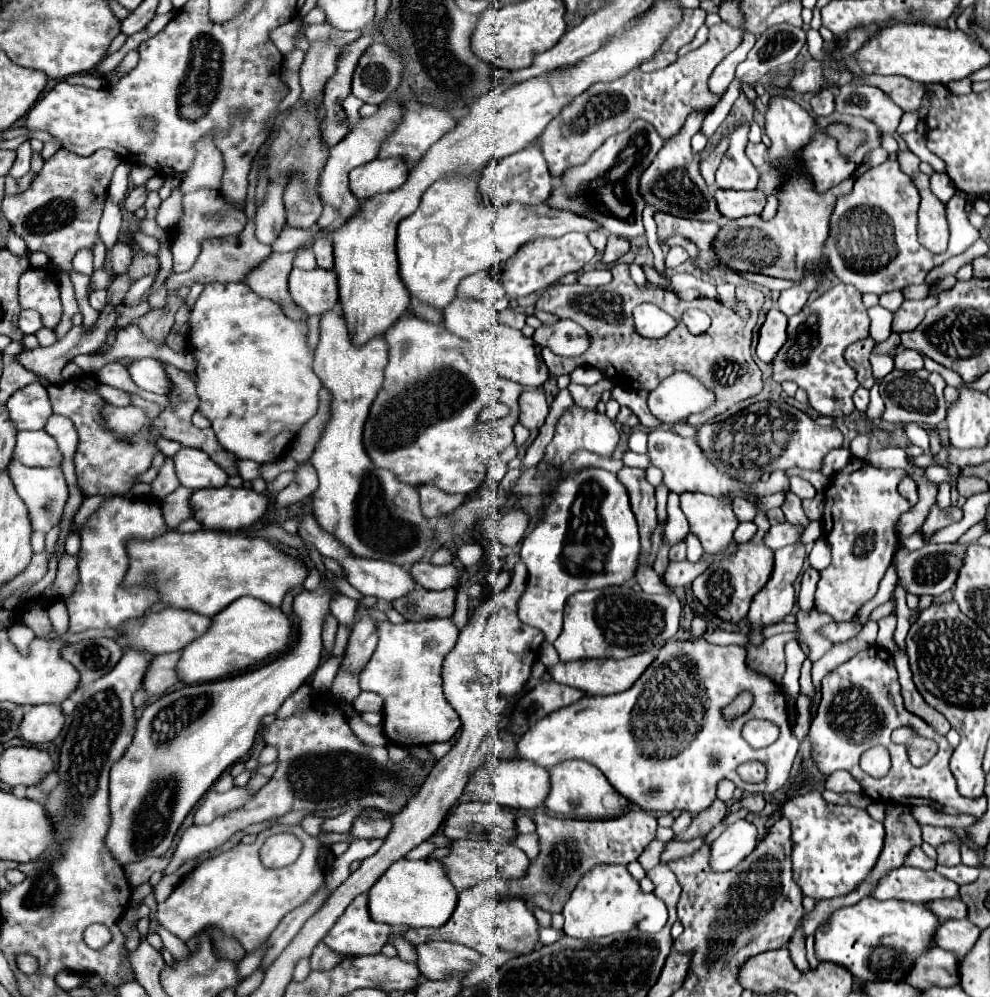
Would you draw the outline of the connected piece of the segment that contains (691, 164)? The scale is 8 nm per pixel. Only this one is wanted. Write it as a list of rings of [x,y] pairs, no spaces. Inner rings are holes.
[[[705,110],[705,114],[689,114],[685,120],[685,126],[681,126],[681,134],[673,138],[673,142],[665,142],[663,148],[657,152],[657,158],[649,164],[645,174],[641,174],[641,196],[647,200],[647,204],[655,206],[655,210],[679,216],[679,218],[693,218],[693,220],[715,220],[721,222],[723,216],[715,206],[713,192],[709,192],[703,176],[699,174],[699,166],[691,154],[691,138],[701,128],[705,116],[711,110]]]

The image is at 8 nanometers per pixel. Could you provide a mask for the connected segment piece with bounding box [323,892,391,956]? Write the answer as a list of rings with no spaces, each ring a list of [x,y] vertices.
[[[367,894],[353,898],[353,902],[339,916],[335,926],[323,938],[323,942],[341,956],[377,954],[387,944],[391,934],[389,924],[373,922],[367,910]]]

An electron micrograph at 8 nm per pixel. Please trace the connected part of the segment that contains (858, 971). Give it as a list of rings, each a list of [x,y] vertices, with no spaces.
[[[863,898],[855,906],[835,910],[815,930],[815,952],[819,962],[845,966],[857,980],[897,980],[905,976],[915,958],[931,946],[939,920],[923,904]]]

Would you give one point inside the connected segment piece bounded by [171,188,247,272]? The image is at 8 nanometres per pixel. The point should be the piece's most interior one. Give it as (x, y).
(205, 214)

